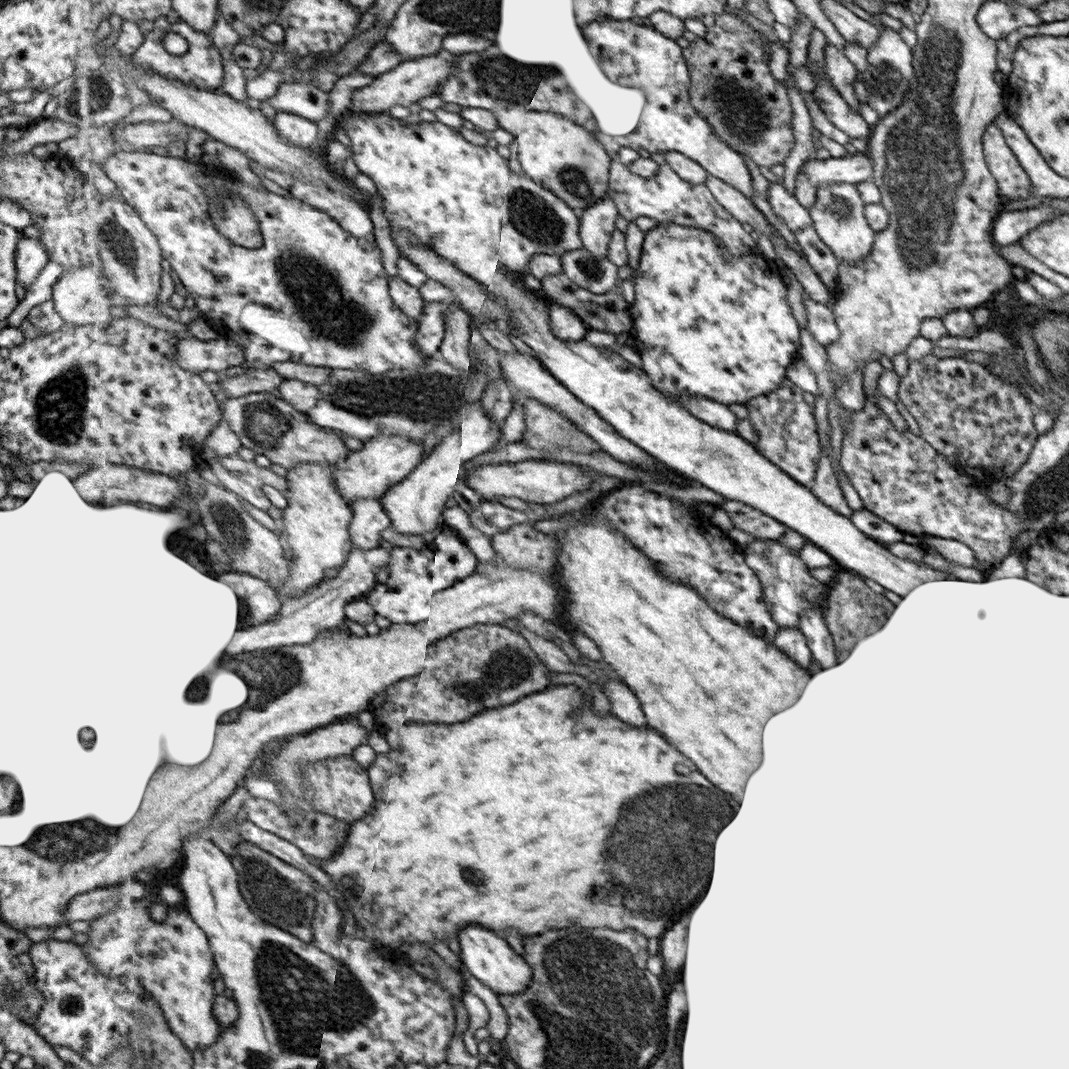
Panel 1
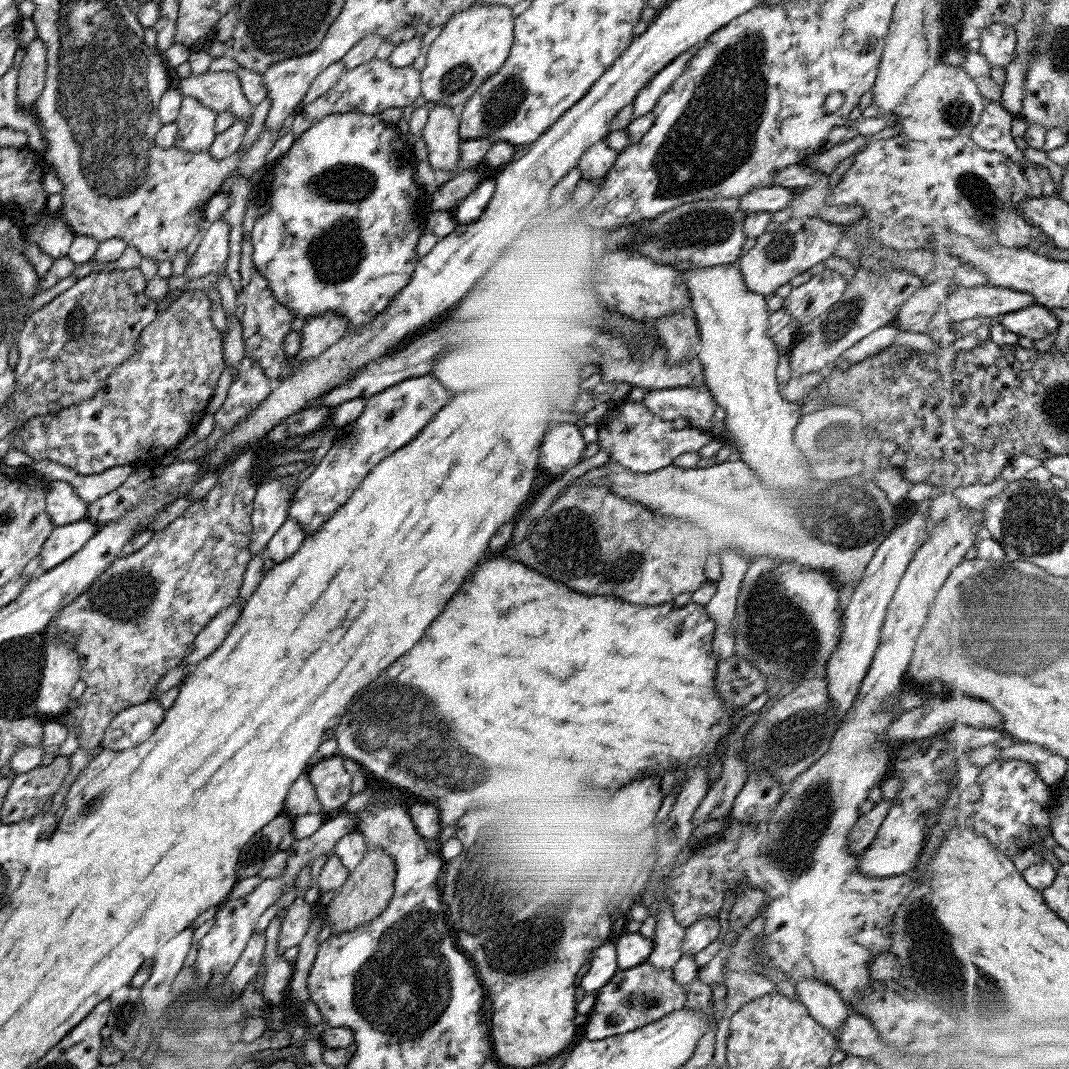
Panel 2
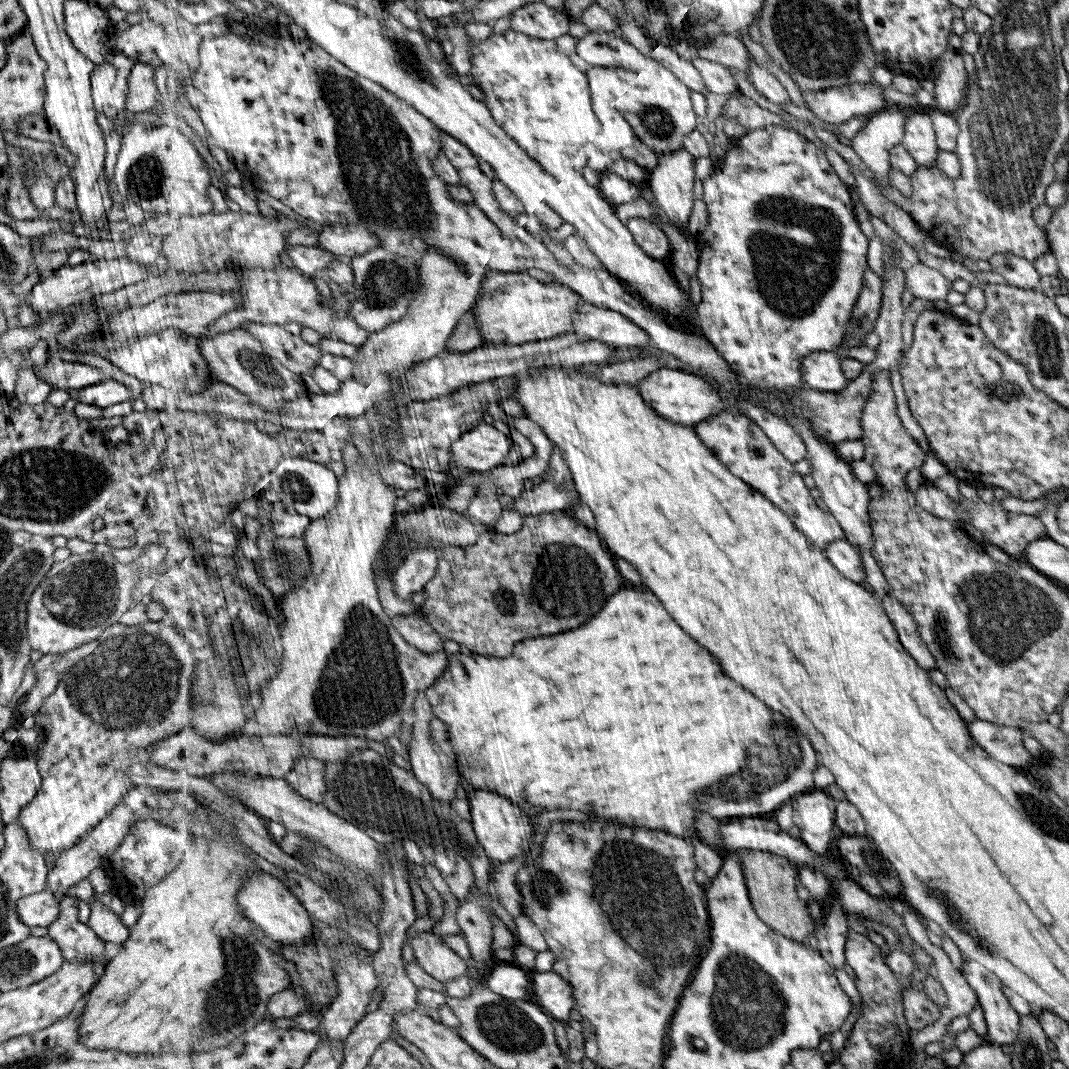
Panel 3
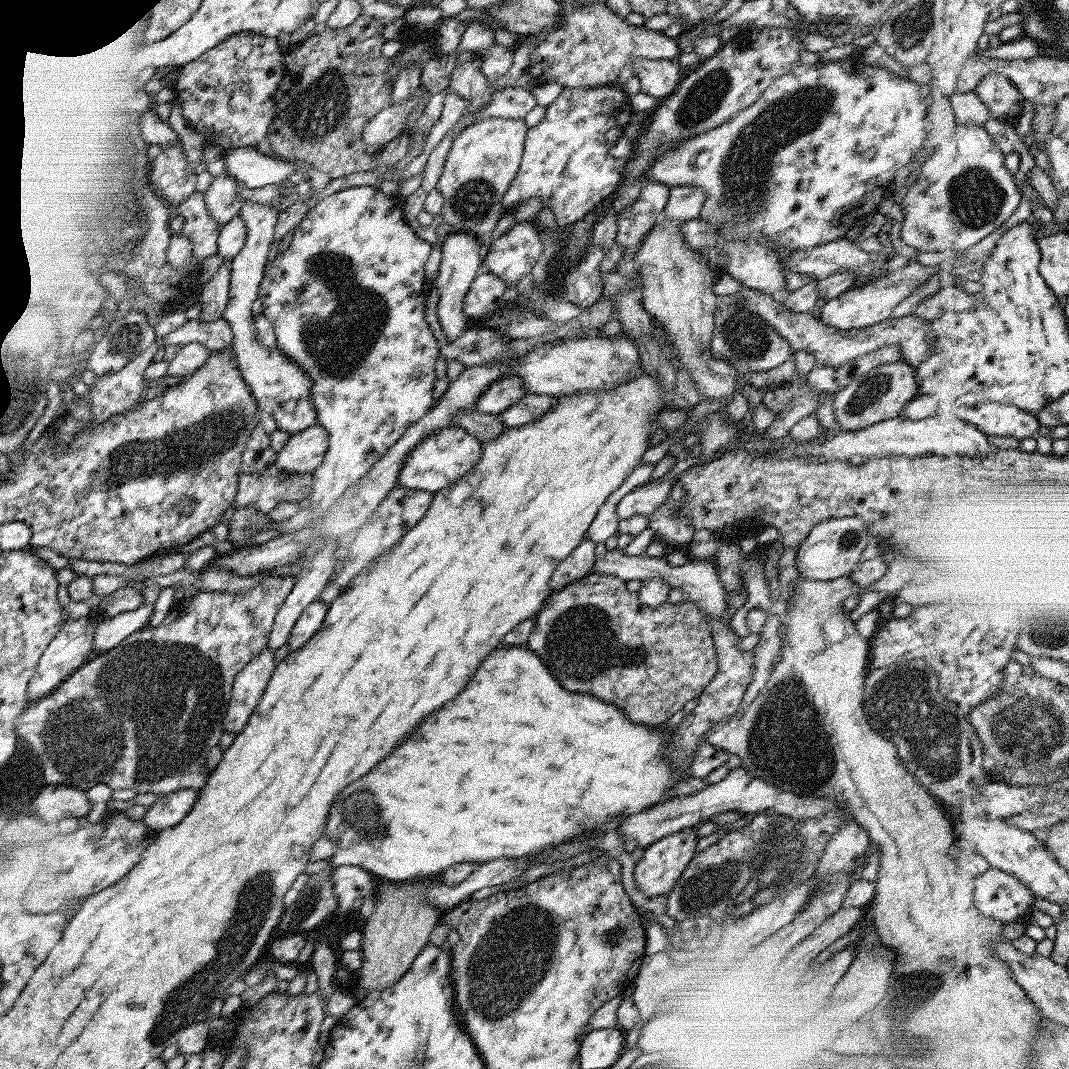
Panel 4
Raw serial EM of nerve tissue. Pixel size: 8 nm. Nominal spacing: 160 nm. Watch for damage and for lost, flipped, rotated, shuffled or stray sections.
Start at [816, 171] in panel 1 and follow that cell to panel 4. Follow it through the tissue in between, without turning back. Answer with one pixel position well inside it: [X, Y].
[282, 392]

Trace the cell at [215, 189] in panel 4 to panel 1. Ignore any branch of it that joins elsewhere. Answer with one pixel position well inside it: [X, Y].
[838, 220]

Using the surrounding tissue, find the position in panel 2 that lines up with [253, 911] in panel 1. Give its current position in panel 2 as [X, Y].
[836, 739]

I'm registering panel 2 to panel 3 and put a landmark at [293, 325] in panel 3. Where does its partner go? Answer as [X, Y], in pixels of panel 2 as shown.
[819, 260]

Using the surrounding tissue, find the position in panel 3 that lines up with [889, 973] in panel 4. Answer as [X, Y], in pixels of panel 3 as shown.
[268, 923]

